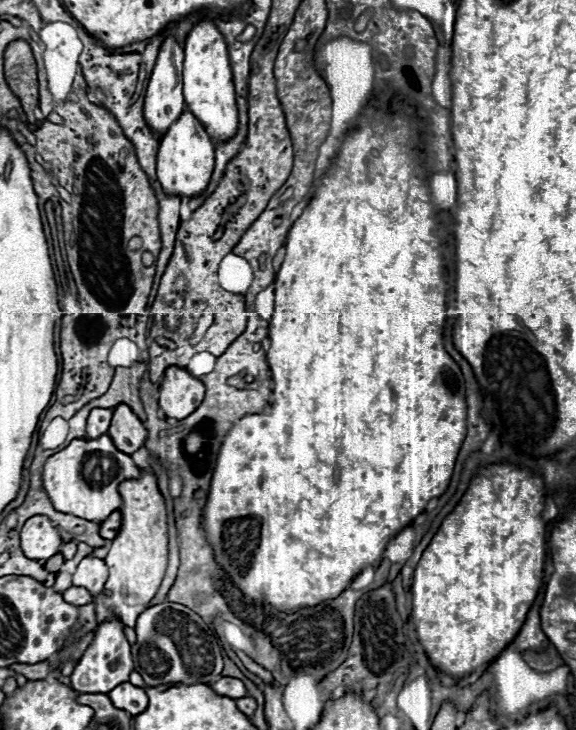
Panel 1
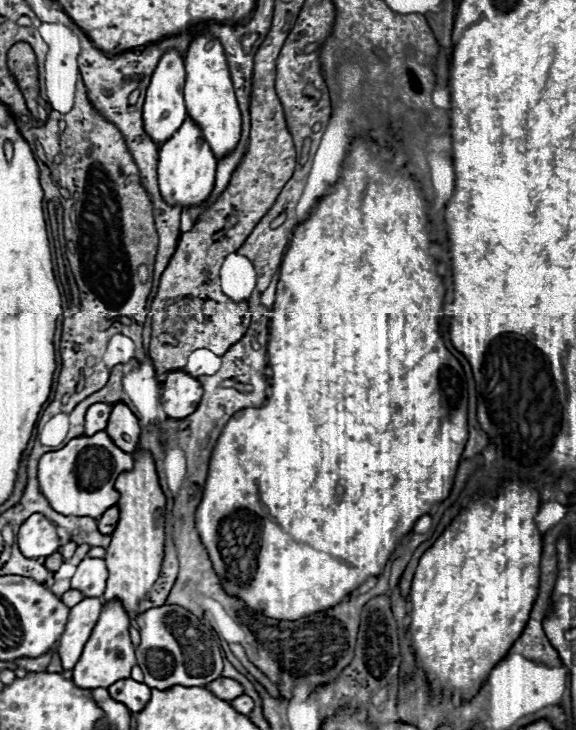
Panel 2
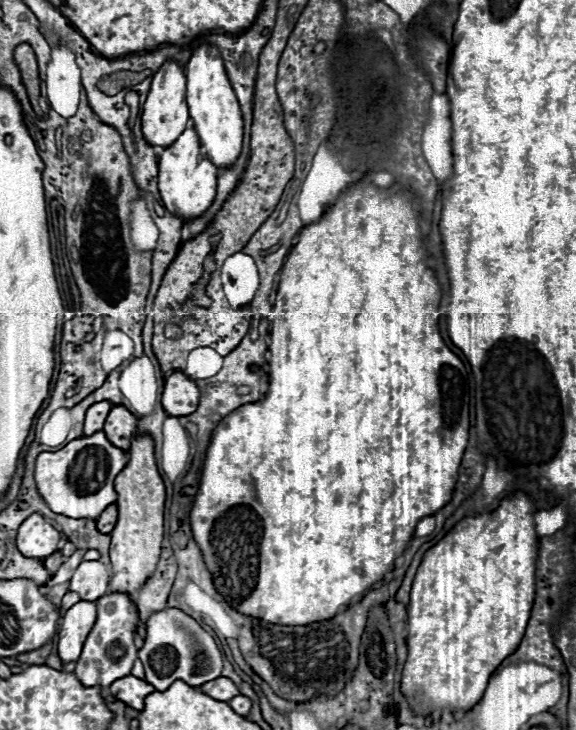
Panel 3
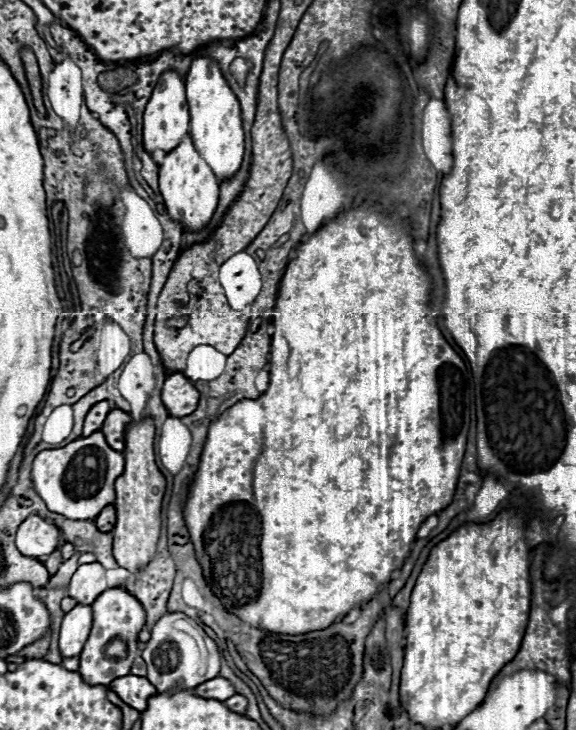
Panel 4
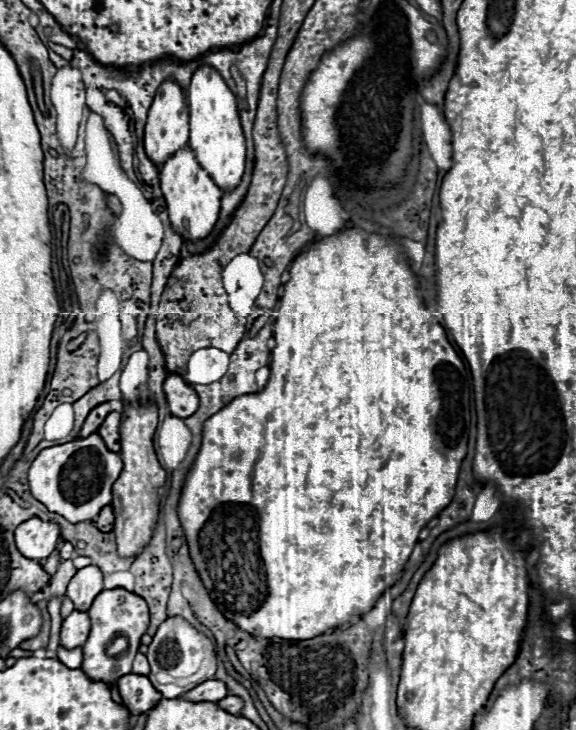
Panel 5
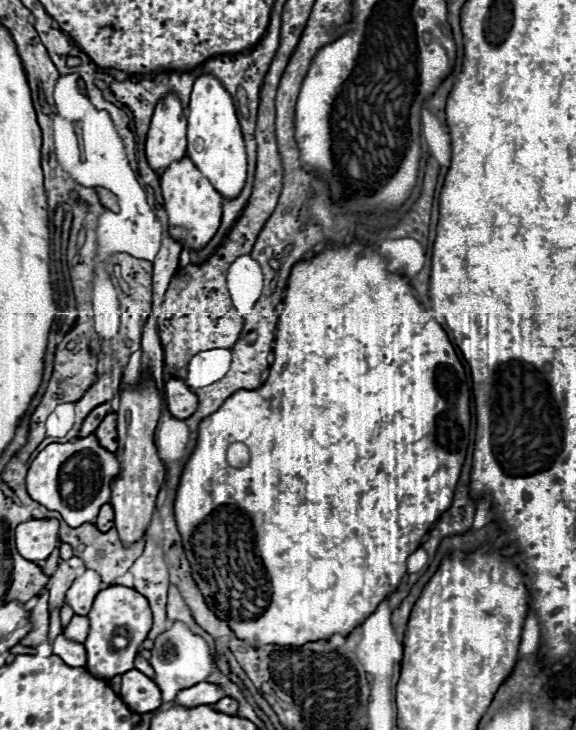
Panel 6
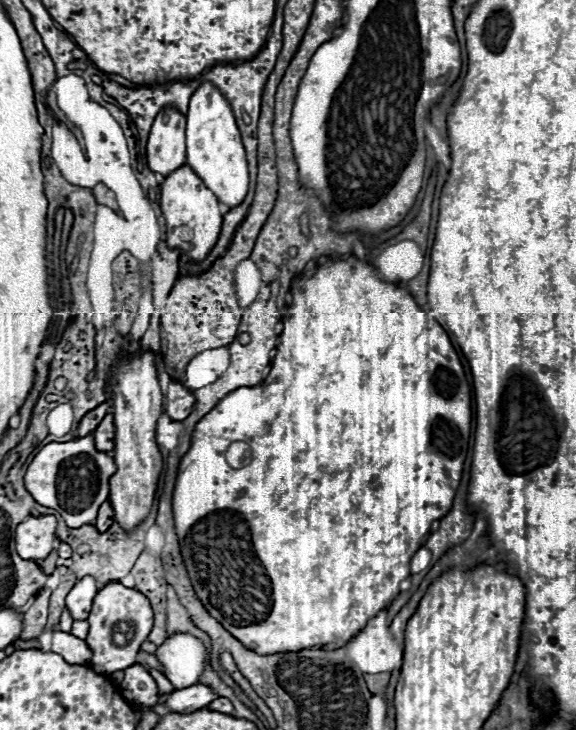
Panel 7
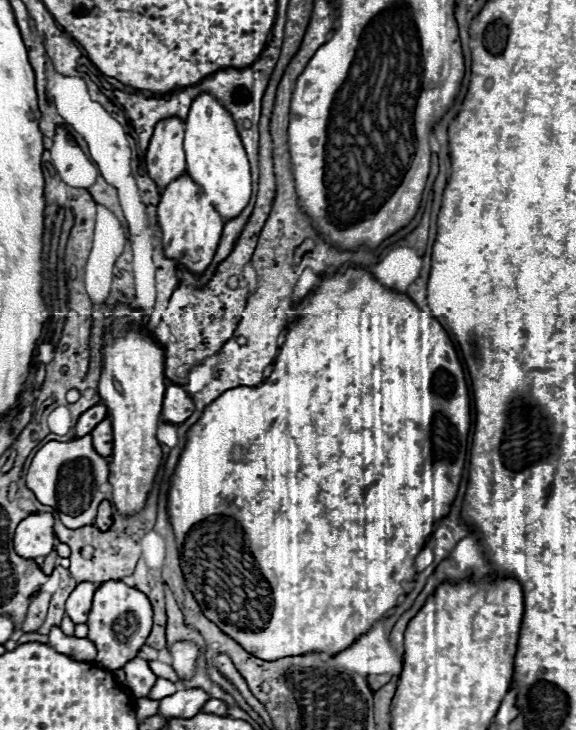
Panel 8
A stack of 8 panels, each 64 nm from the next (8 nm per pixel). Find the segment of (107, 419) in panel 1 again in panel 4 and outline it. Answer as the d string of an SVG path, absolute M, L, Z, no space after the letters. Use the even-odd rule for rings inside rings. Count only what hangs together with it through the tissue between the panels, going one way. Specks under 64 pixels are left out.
M106 400L94 404L94 406L90 408L90 412L86 414L86 422L84 422L84 432L82 432L82 436L86 438L86 436L90 436L92 432L100 430L104 418L108 416L108 412L110 412L110 404L108 404Z

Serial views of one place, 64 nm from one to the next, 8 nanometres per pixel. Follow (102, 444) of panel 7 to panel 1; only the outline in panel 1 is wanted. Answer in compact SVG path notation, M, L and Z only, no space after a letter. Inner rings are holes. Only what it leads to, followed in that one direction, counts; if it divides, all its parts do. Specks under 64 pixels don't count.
M120 404L118 408L114 408L112 426L108 430L108 436L114 440L114 444L120 452L132 456L136 450L140 450L144 446L148 432L146 432L144 424L138 420L138 416L130 408Z

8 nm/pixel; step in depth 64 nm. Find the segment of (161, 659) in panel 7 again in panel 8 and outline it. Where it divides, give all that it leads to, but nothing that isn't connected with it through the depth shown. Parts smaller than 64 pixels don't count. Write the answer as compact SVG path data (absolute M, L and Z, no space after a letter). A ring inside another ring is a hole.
M180 640L180 642L174 642L168 648L168 654L170 654L170 660L172 660L174 672L178 674L178 682L190 680L194 676L196 664L198 664L198 654L200 654L198 646L194 642Z

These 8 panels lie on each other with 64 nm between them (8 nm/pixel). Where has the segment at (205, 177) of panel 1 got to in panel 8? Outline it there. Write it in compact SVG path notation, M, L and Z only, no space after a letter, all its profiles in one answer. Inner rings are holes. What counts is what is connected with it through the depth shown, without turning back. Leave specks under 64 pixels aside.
M184 172L176 180L172 180L162 194L162 200L158 204L158 226L162 228L164 254L174 256L178 264L184 264L194 274L202 274L212 262L212 256L220 242L224 220L218 210L202 196L200 186ZM184 256L188 256L192 262L182 262Z

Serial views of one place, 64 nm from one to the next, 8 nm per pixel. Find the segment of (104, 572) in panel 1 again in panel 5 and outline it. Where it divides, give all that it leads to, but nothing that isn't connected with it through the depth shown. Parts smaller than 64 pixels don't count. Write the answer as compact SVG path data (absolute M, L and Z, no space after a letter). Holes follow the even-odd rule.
M84 566L68 584L66 598L70 598L76 610L88 610L94 598L104 590L104 574L98 566Z

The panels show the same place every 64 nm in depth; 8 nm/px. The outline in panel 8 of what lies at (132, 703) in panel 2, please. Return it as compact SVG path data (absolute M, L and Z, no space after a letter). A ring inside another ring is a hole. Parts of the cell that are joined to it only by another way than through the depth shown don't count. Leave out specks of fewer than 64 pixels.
M134 658L130 660L130 664L124 666L126 672L126 686L130 688L134 698L148 698L152 686L156 684L156 676L150 670L148 662L142 658Z

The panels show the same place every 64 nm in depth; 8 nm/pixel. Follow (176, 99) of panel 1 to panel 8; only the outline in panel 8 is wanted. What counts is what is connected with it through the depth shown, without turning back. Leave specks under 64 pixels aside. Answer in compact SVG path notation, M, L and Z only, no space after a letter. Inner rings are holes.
M176 116L164 118L154 126L150 146L146 152L146 166L150 178L164 190L170 180L178 178L186 170L184 162L184 122Z

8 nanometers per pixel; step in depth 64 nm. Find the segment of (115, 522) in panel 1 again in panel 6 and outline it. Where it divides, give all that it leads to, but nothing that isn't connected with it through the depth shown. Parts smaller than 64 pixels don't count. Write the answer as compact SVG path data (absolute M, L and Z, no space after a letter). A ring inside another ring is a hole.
M104 504L104 506L100 508L98 518L96 518L96 528L102 530L102 532L106 532L106 530L110 530L112 526L114 526L114 512L112 512L112 506L110 506L110 504Z

